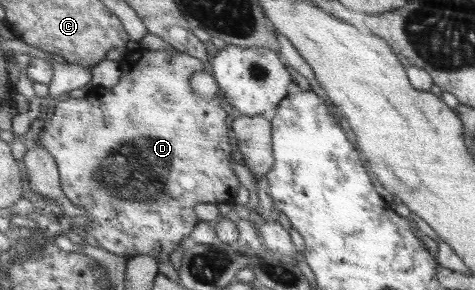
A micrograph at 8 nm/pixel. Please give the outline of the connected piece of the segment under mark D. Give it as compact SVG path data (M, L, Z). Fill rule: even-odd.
M140 49L136 52L130 52L119 61L119 69L121 77L119 83L114 87L104 88L102 86L95 87L90 90L85 98L74 99L67 96L59 102L55 109L55 115L49 119L38 137L38 144L42 148L48 149L48 153L53 157L57 163L57 170L60 173L61 188L64 196L77 207L86 210L86 217L90 221L89 226L84 226L78 231L84 229L83 234L86 232L92 235L98 245L102 249L106 249L114 255L122 255L128 257L138 255L153 255L158 263L166 263L169 261L170 255L176 251L178 241L182 241L186 235L190 235L194 229L192 225L192 207L198 204L220 204L232 203L238 191L238 176L233 170L234 157L232 157L232 147L228 141L228 127L226 127L226 117L228 113L222 109L222 101L215 97L212 100L206 100L196 95L196 92L190 88L190 77L196 71L208 71L208 64L202 60L197 59L196 56L191 56L182 52L172 53L166 50L144 50ZM180 217L184 219L182 223L174 223L174 219Z

